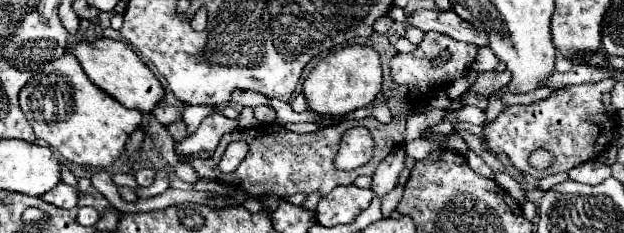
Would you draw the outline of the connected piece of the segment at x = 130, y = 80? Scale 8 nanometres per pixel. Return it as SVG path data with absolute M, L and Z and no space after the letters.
M97 39L91 45L81 41L75 45L73 55L79 59L87 77L99 89L107 91L107 95L111 95L115 101L119 101L127 109L137 109L141 113L153 113L153 109L165 97L165 89L161 87L159 79L153 75L153 71L139 59L139 55L125 41Z

